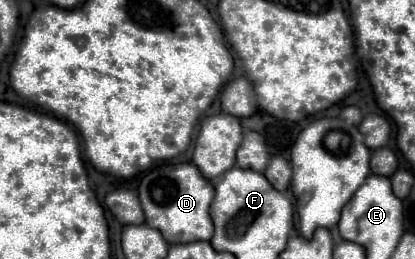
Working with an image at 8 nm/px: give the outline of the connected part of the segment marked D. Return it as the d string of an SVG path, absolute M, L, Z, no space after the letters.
M192 163L160 165L152 169L138 187L140 203L146 215L146 225L156 227L168 243L192 243L192 241L210 241L214 225L210 219L210 203L214 187Z

